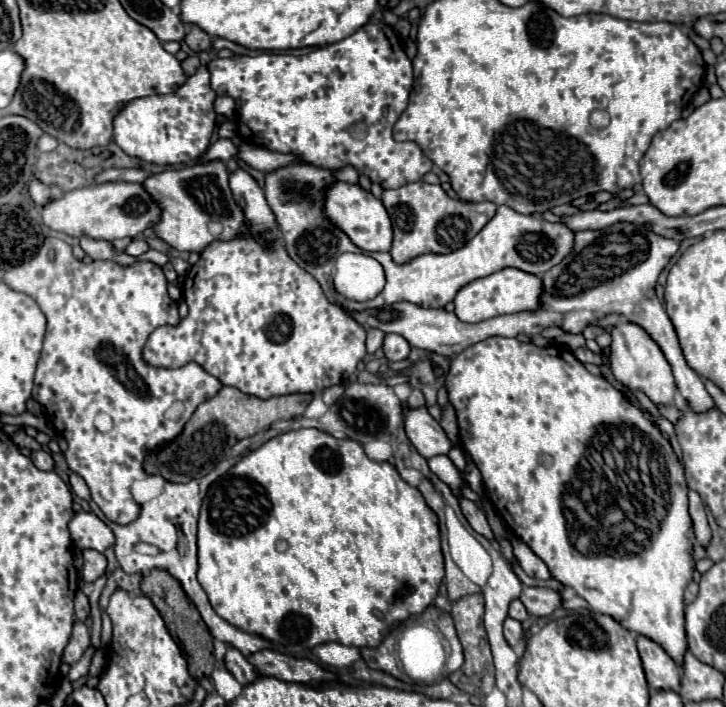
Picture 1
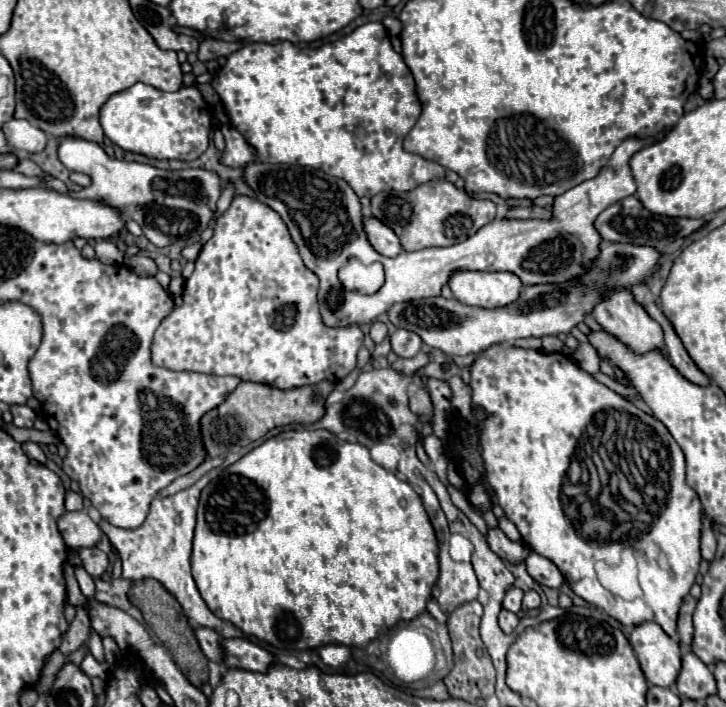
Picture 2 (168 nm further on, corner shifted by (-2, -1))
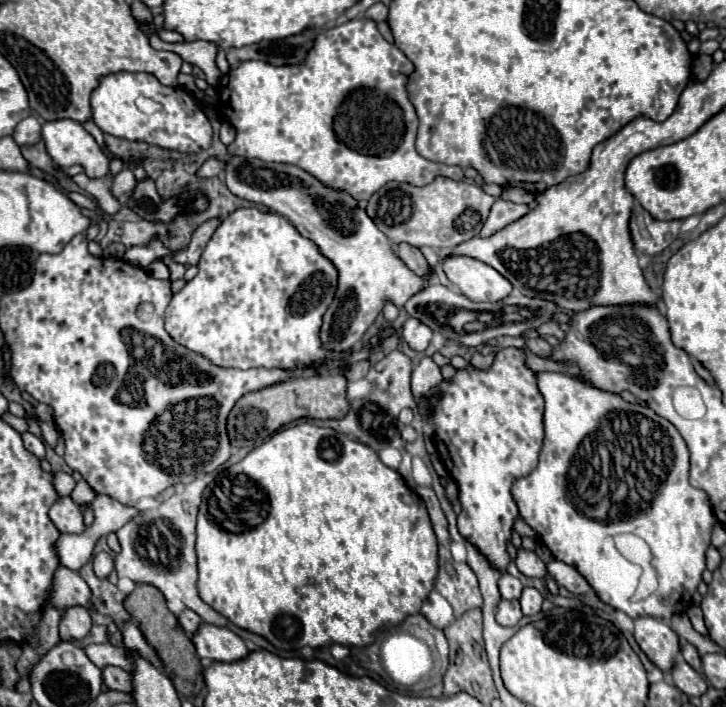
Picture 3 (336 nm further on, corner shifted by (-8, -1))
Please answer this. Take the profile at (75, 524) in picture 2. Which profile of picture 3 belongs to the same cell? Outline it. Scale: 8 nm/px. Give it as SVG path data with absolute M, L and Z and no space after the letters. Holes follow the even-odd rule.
M62 496L54 502L54 506L48 512L50 520L54 522L54 526L60 532L84 532L84 520L82 520L82 512L78 508L78 504L70 498L70 496Z

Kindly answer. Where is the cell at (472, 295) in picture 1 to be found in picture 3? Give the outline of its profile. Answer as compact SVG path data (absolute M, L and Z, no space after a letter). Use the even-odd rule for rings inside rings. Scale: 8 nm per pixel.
M444 256L442 270L448 280L474 302L498 302L512 292L512 286L492 266L468 256Z

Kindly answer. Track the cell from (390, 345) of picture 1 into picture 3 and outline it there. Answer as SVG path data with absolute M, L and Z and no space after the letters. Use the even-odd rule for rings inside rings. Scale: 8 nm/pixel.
M408 318L402 326L402 338L410 344L412 350L424 352L432 340L432 330L418 318Z

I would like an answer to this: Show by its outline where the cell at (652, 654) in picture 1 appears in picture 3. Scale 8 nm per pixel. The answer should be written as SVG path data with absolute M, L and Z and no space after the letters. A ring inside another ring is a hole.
M640 616L634 620L634 638L660 670L670 670L680 652L680 638L666 622L652 616Z

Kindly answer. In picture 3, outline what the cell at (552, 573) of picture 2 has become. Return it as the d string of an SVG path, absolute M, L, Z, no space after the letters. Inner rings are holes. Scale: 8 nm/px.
M560 560L550 562L550 564L548 564L548 572L550 572L550 576L552 576L560 586L564 586L568 592L572 592L572 594L576 594L576 596L588 594L588 592L592 590L590 584L586 582L586 578L580 576L576 568L572 568L572 566L568 566L568 564L560 562Z

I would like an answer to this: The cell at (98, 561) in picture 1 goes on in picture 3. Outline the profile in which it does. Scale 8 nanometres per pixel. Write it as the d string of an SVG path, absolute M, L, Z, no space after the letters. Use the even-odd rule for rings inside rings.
M98 552L92 558L92 566L94 566L94 574L98 578L106 578L114 570L114 558L108 552Z

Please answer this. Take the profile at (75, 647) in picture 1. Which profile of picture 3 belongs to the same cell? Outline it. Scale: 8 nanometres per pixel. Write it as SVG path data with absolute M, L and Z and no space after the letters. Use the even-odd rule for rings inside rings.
M80 606L64 608L64 616L60 620L60 638L62 640L82 640L92 626L90 612Z

